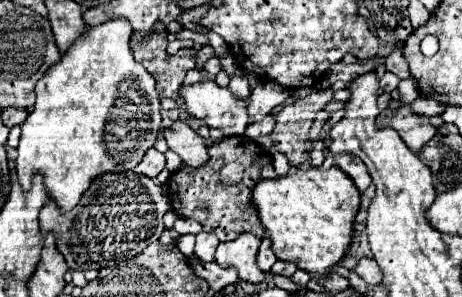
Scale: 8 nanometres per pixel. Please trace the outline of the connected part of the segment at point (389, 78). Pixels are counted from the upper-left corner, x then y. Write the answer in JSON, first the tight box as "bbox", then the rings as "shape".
{"bbox":[380,71,400,93],"shape":[[[386,71],[386,73],[382,75],[382,79],[380,79],[380,85],[382,85],[382,89],[384,89],[386,93],[392,93],[394,89],[398,89],[398,83],[400,83],[400,77],[394,75],[394,73],[390,73],[390,71]]]}

